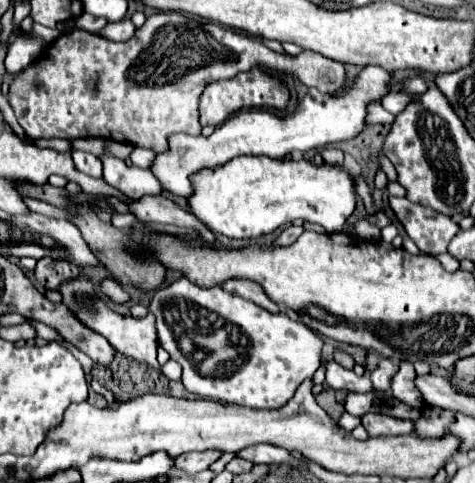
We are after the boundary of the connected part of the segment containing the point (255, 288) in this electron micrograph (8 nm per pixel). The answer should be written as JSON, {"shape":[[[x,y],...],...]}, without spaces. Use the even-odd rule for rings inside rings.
{"shape":[[[229,279],[221,285],[225,291],[229,293],[235,293],[247,301],[253,301],[255,305],[271,311],[271,313],[279,313],[279,305],[275,305],[265,293],[263,289],[255,283],[255,281],[249,281],[249,279]]]}

